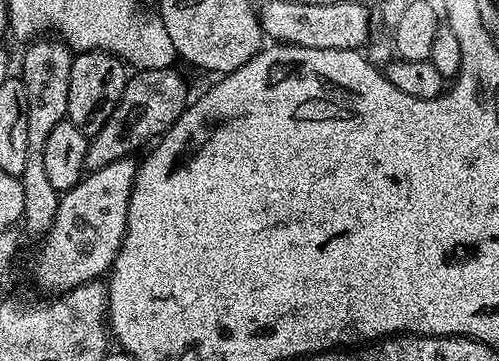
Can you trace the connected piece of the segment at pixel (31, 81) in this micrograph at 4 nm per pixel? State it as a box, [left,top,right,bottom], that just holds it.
[21,36,73,236]

